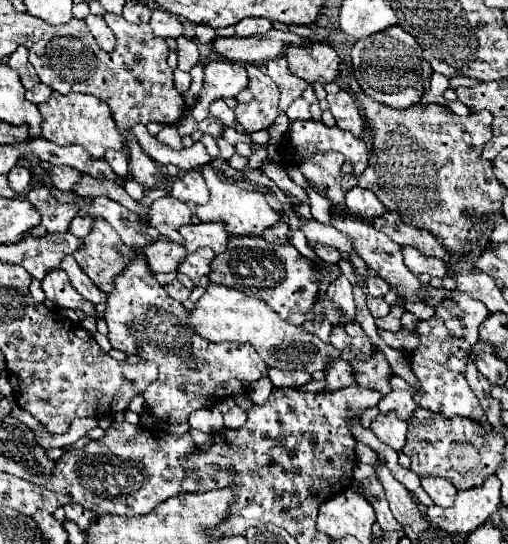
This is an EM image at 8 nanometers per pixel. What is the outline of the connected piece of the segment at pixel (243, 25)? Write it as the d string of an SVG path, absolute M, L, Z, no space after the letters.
M246 18L236 24L236 34L240 38L250 38L258 34L266 34L272 28L272 22L268 18Z

